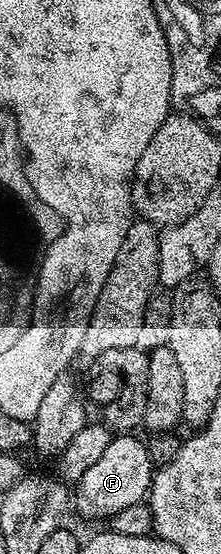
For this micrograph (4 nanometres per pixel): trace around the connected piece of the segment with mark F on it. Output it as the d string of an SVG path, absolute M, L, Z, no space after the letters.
M132 434L113 435L106 446L106 454L82 474L82 478L74 484L74 508L88 520L111 521L126 506L141 503L149 495L154 465L148 453L147 443L142 439L135 440Z

